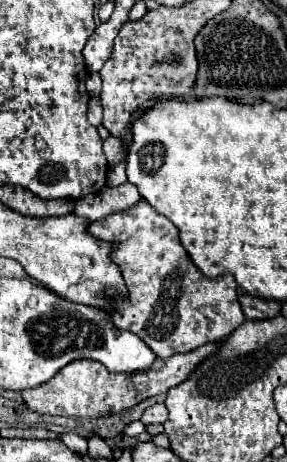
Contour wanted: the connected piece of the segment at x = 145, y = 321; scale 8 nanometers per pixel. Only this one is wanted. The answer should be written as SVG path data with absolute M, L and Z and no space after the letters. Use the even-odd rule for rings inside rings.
M143 201L109 219L93 221L89 231L97 239L117 243L113 261L119 265L129 287L129 299L119 299L111 313L113 323L135 333L157 357L167 359L177 353L189 353L205 343L221 341L245 321L233 275L207 279L179 243L177 227L149 203Z

